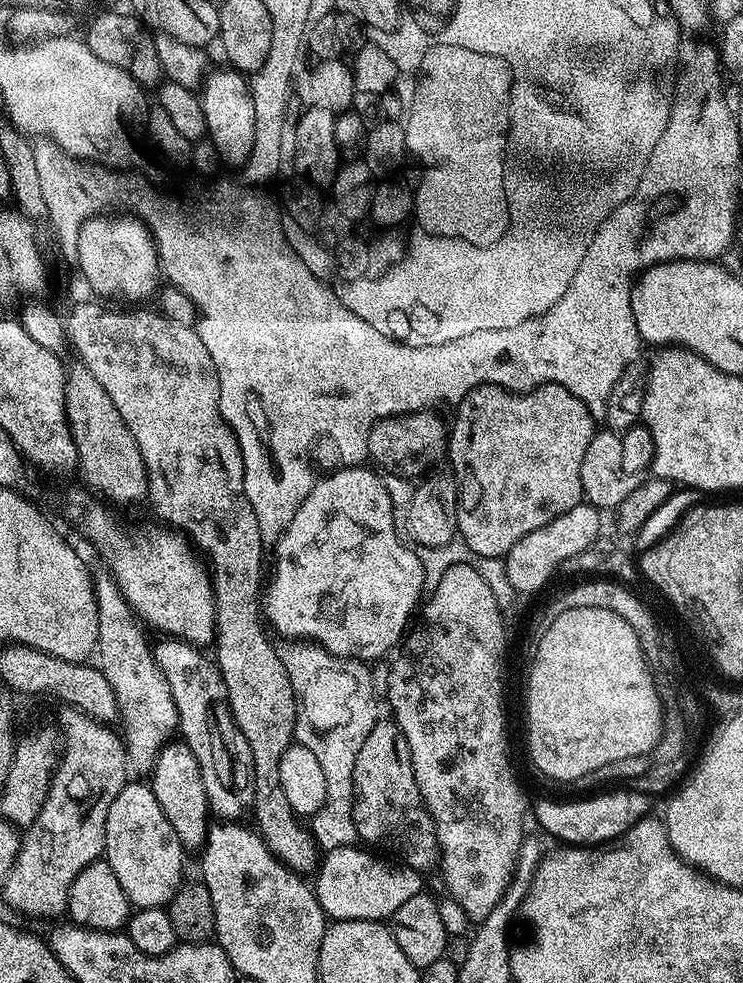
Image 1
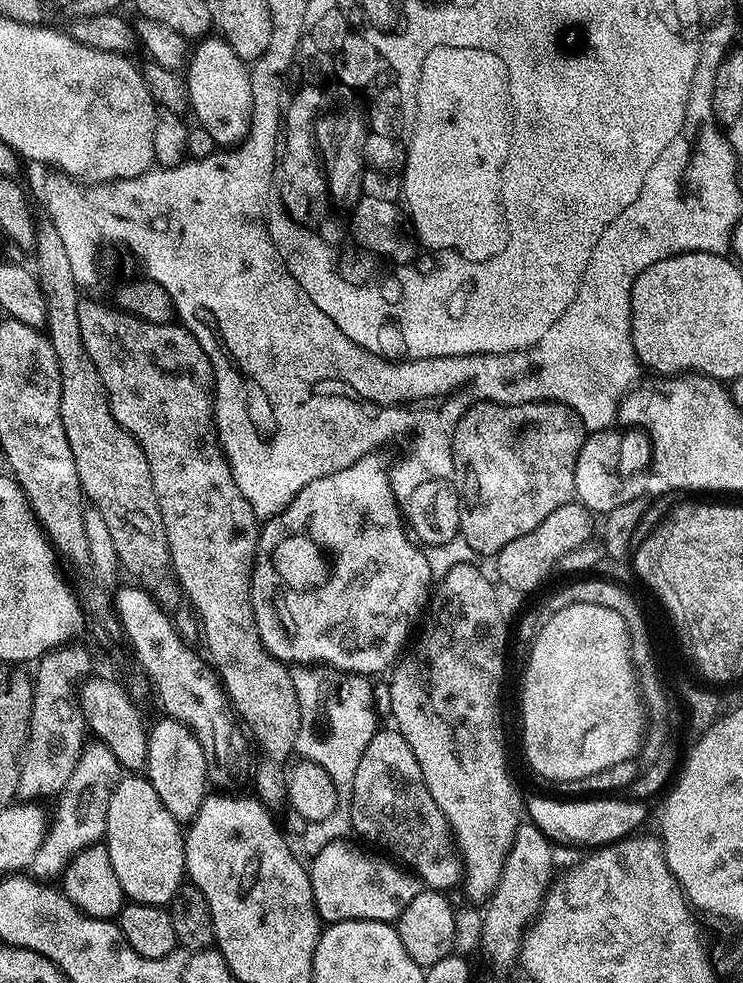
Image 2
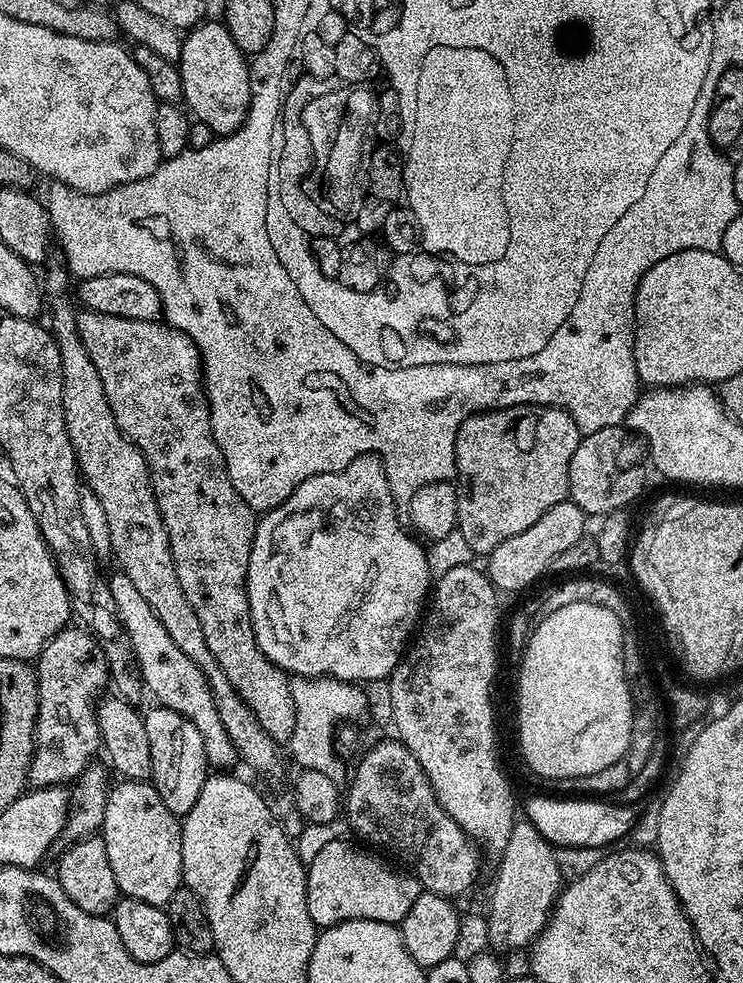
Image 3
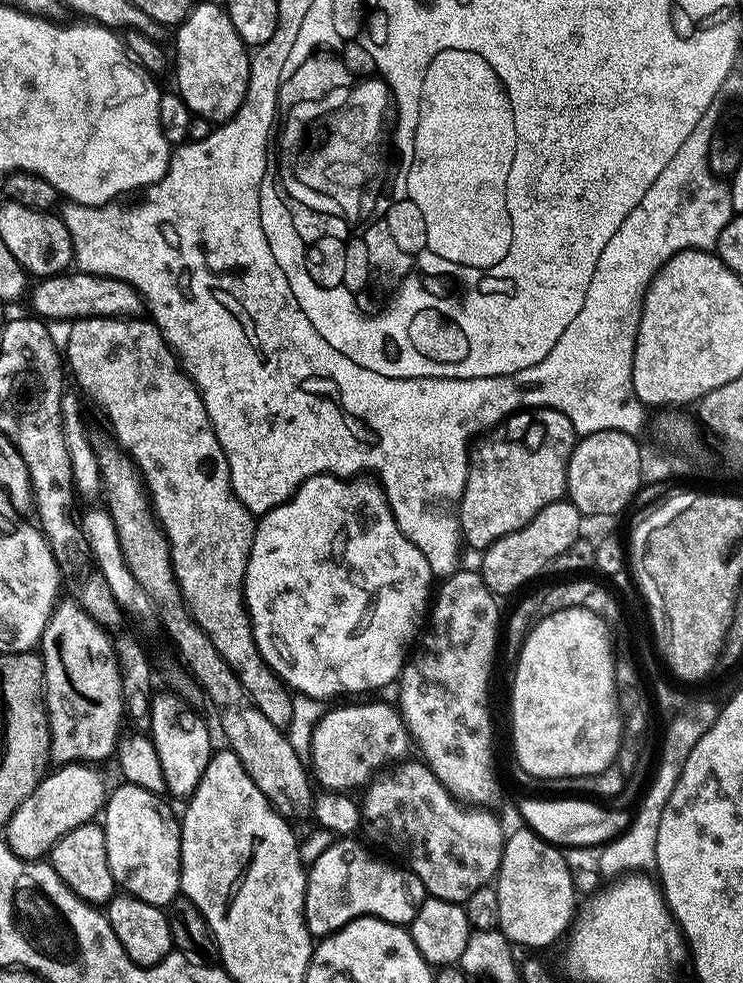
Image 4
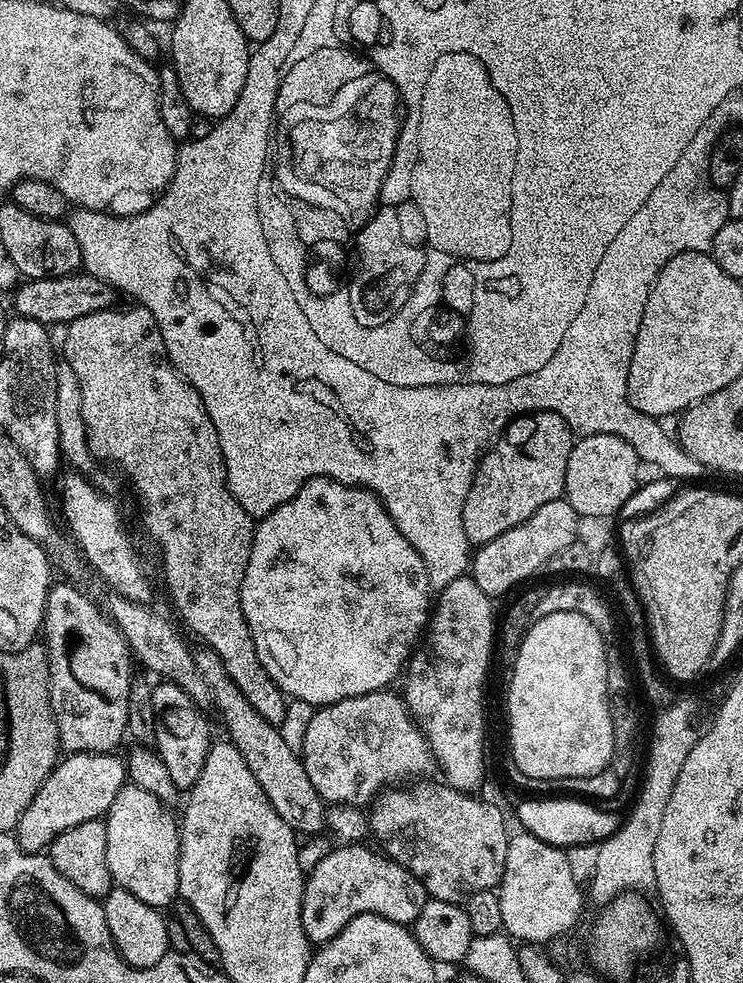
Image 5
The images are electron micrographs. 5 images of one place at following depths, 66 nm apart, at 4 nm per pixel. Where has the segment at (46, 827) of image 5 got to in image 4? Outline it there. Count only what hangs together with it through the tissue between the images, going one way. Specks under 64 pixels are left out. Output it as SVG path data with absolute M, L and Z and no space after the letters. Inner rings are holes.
M84 762L66 764L57 767L57 772L49 771L37 783L36 789L18 805L8 820L6 839L13 854L23 860L39 861L47 857L62 834L74 830L74 826L95 821L101 815L106 803L106 787L103 778L92 768L95 767Z

